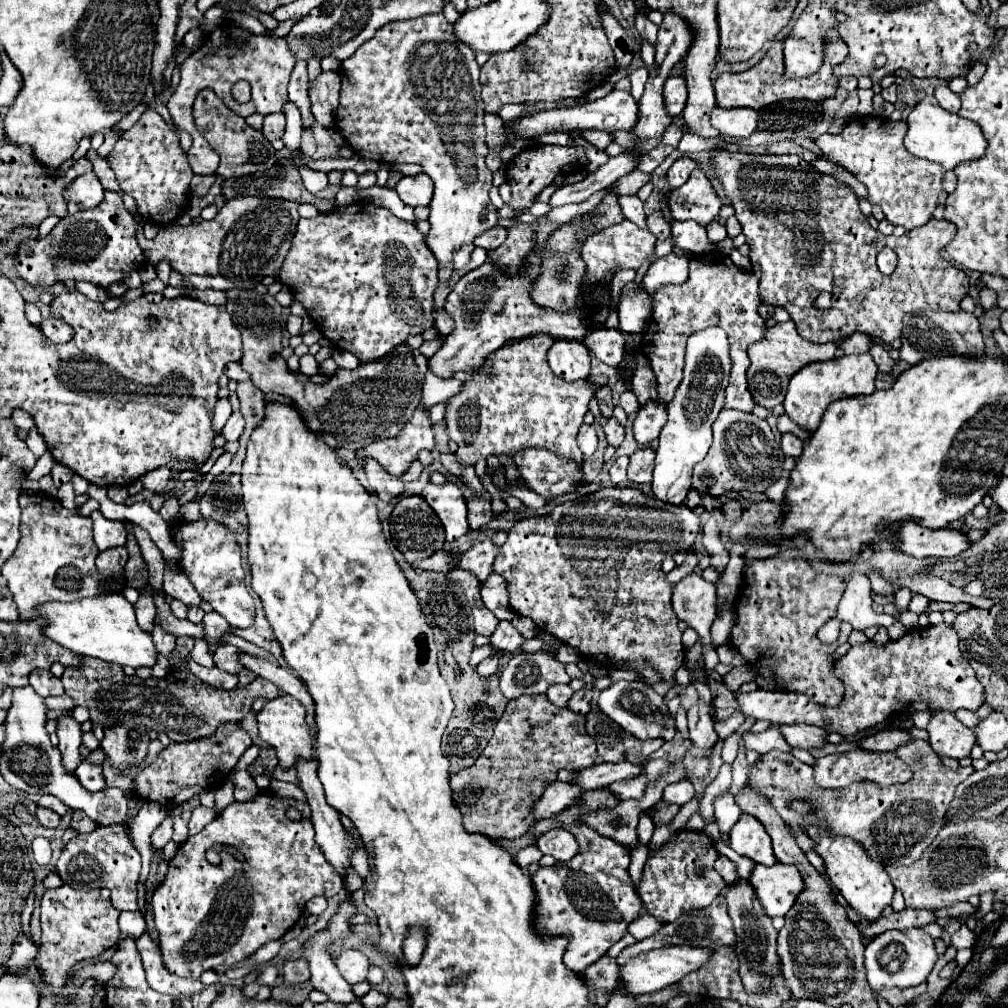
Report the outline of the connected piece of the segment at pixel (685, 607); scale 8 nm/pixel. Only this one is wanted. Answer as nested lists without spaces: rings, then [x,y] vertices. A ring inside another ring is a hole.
[[[692,573],[672,587],[672,609],[680,621],[698,633],[707,671],[714,671],[719,663],[712,649],[710,627],[716,619],[716,585]]]

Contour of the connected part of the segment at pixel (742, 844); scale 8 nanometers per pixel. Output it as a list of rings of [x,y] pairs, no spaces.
[[[742,813],[738,823],[730,829],[728,835],[730,835],[730,847],[736,853],[768,867],[776,863],[770,837],[760,825],[760,821],[756,821],[756,817]]]

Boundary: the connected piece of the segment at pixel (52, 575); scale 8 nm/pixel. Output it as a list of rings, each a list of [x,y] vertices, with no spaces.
[[[34,501],[22,509],[20,543],[14,555],[6,561],[2,575],[18,605],[20,619],[36,619],[38,607],[48,601],[78,601],[100,593],[100,575],[94,559],[98,555],[92,539],[92,519],[80,517],[52,501],[52,511],[46,513]]]

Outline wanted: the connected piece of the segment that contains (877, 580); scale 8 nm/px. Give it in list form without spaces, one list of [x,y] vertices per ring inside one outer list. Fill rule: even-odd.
[[[872,571],[868,577],[870,577],[870,581],[872,581],[872,591],[874,591],[874,593],[894,593],[894,591],[896,591],[896,587],[890,585],[886,579],[882,579],[878,573]]]

